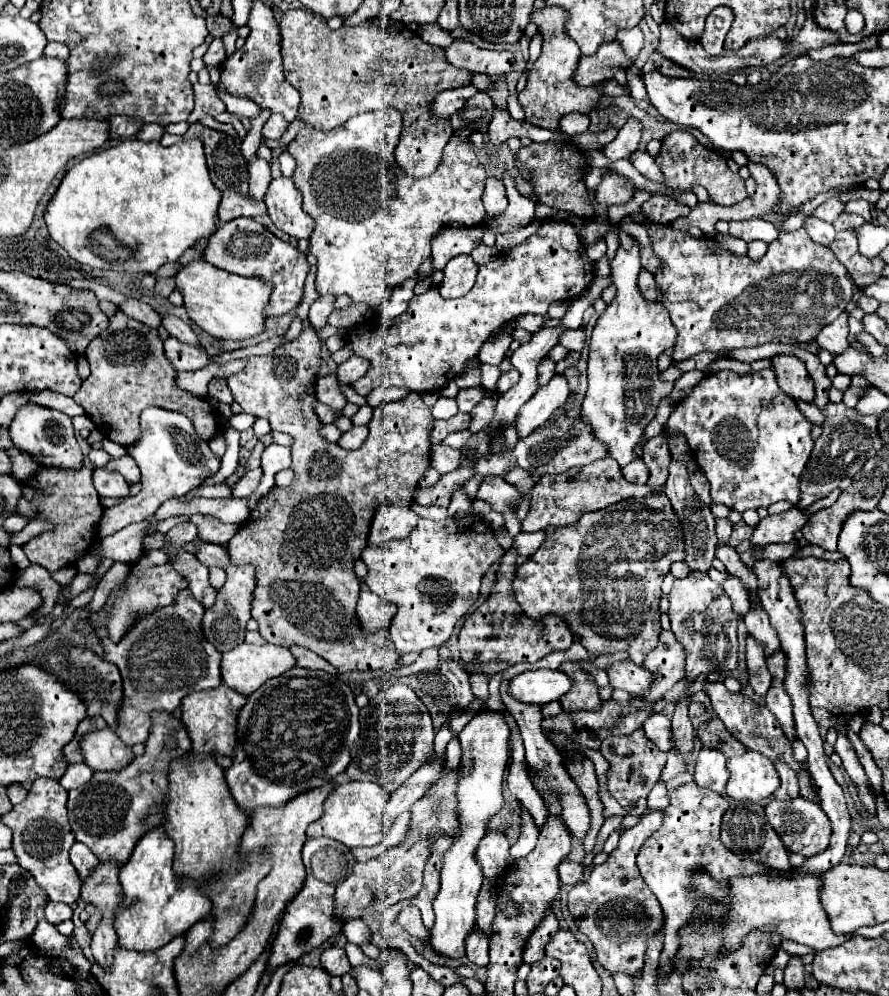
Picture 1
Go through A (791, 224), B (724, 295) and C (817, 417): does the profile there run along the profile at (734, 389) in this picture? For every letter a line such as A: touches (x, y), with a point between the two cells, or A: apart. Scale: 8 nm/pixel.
A: apart
B: apart
C: touches (802, 413)

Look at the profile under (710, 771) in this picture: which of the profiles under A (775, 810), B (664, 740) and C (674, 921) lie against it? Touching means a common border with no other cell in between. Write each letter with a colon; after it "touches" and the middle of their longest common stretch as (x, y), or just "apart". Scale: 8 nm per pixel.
A: apart
B: apart
C: touches (708, 788)

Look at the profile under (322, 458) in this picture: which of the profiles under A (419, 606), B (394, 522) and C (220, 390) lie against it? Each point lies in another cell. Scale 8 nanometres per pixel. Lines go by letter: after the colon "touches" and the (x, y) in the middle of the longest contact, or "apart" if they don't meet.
A: touches (392, 642)
B: touches (373, 514)
C: touches (229, 389)

